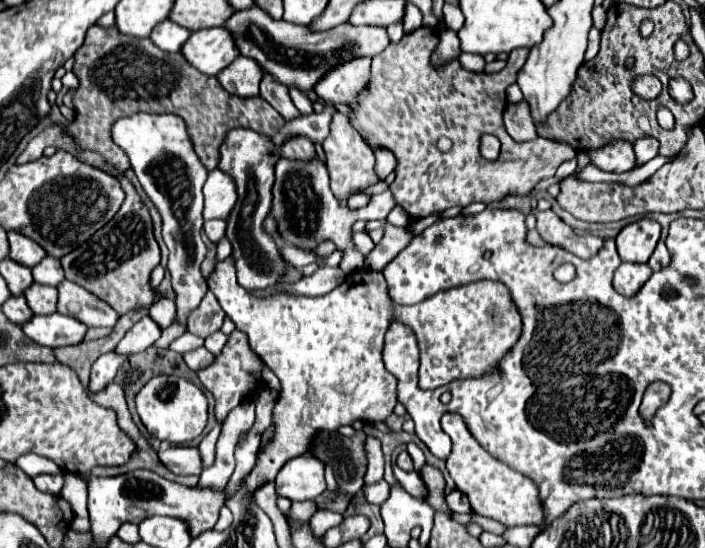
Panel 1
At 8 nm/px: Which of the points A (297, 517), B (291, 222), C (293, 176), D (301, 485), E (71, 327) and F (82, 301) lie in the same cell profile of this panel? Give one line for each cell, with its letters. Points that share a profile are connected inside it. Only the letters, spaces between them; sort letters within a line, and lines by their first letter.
A
B C
D
E
F

